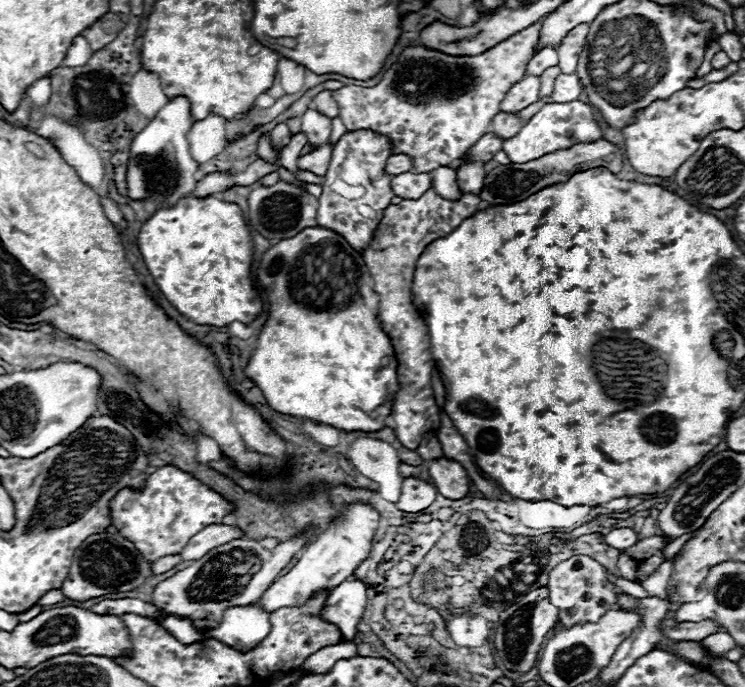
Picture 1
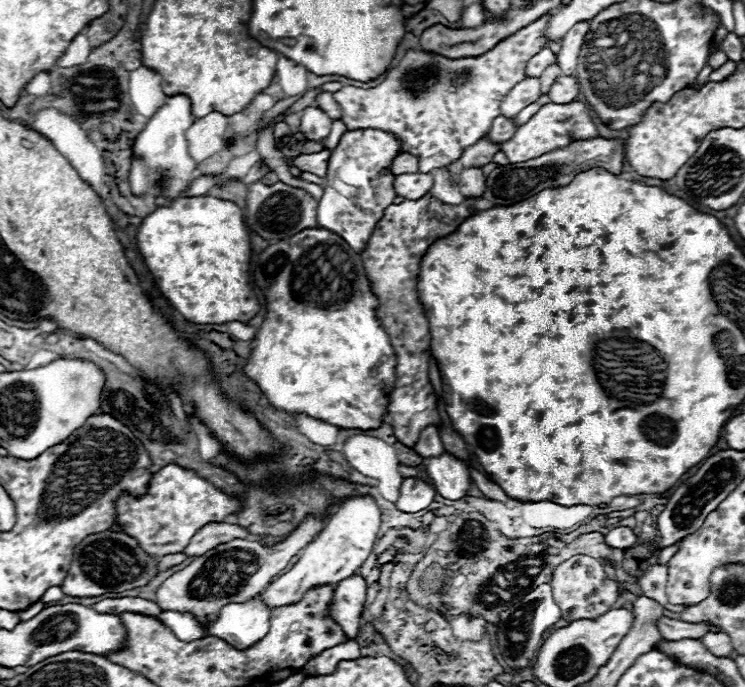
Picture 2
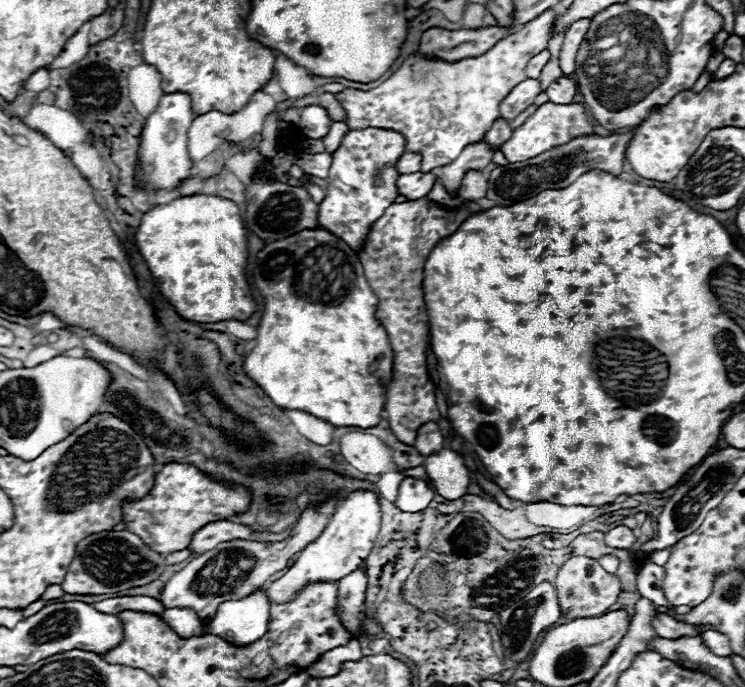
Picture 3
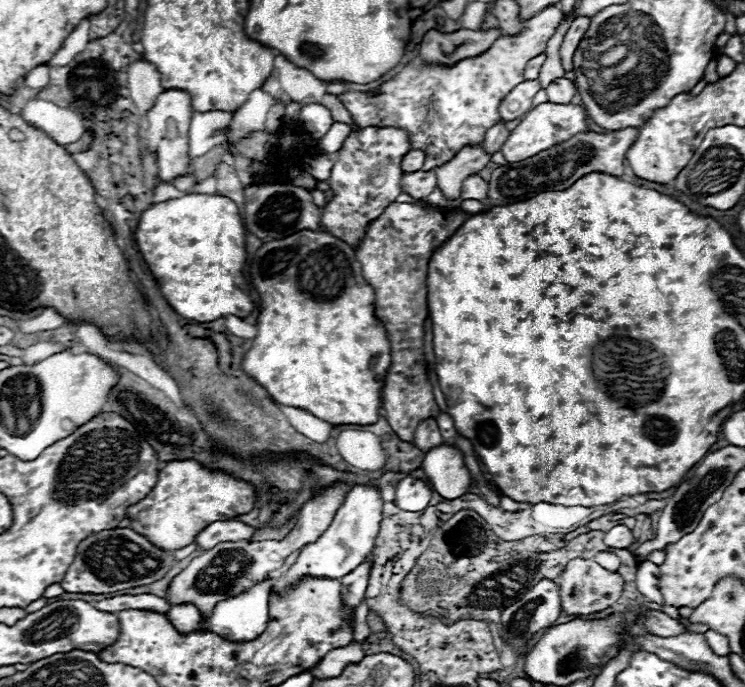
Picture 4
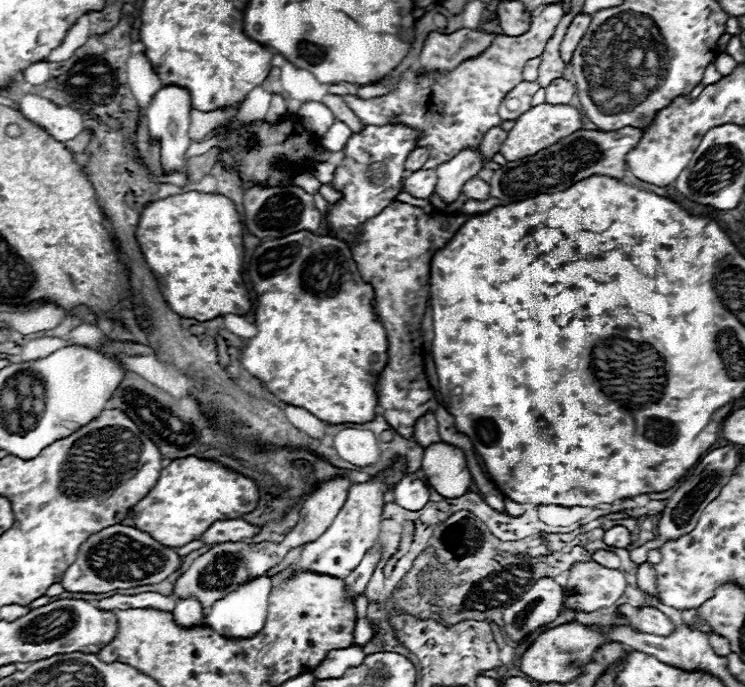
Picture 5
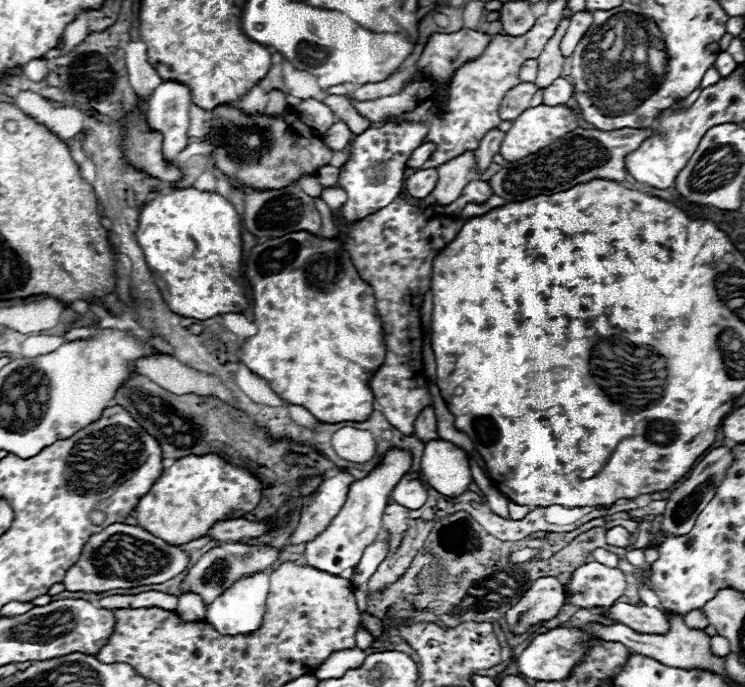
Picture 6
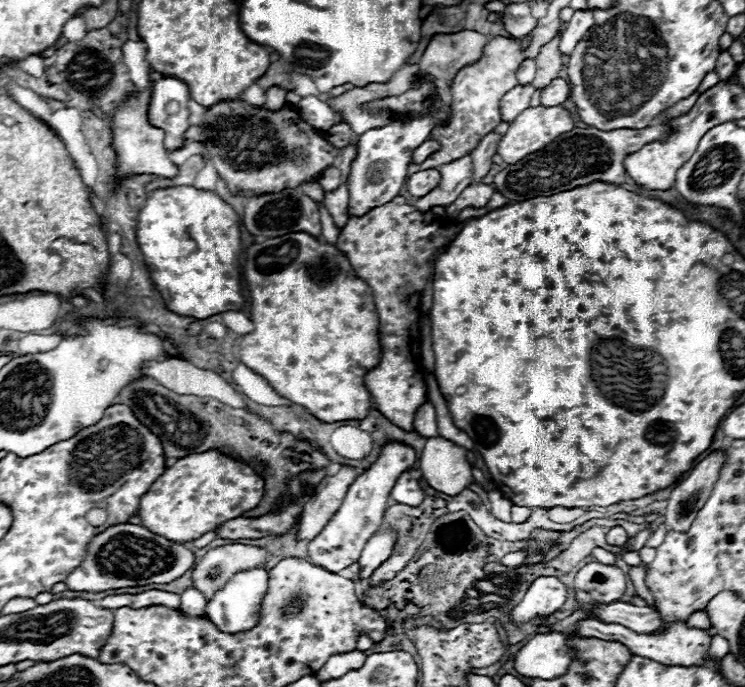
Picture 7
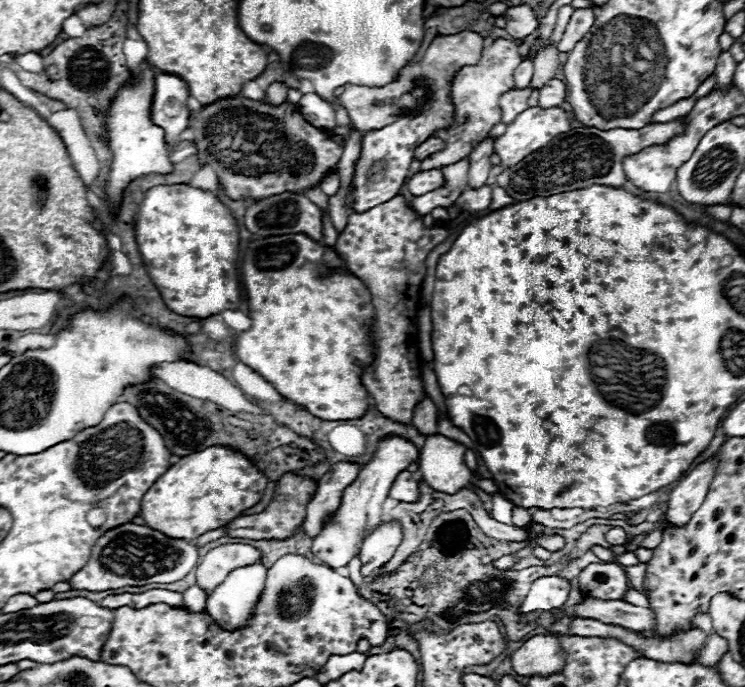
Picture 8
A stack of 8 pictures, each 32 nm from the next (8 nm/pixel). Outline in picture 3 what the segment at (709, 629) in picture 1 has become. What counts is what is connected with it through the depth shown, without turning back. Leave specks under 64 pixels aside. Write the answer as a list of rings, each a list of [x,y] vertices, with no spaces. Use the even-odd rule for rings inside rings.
[[[656,614],[650,622],[650,626],[656,630],[656,634],[660,638],[680,638],[680,636],[694,636],[694,634],[700,634],[694,626],[686,624],[686,622],[680,622],[668,614]]]

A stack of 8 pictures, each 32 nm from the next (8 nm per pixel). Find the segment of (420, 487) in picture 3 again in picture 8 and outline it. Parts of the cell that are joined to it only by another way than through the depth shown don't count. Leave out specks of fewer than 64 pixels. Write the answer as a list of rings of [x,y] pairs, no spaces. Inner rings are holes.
[[[408,470],[400,472],[398,478],[394,480],[388,496],[396,498],[396,500],[402,500],[402,502],[416,502],[416,498],[418,498],[418,480],[414,480],[412,472],[408,472]]]

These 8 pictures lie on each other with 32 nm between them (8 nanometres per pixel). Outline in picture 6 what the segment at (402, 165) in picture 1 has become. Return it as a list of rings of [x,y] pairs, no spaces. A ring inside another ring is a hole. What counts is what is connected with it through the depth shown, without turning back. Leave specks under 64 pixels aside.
[[[426,142],[426,144],[418,146],[418,148],[412,152],[412,156],[410,156],[410,160],[408,160],[408,166],[420,168],[420,166],[430,158],[430,154],[432,154],[434,150],[436,150],[436,144],[432,144],[432,142]]]

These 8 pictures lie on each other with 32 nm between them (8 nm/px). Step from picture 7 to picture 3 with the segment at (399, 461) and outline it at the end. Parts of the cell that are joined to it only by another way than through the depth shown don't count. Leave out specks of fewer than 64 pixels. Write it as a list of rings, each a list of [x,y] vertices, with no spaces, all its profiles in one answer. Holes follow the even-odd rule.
[[[370,490],[350,492],[336,508],[326,530],[300,552],[294,566],[282,578],[270,582],[268,592],[266,592],[268,600],[286,602],[308,582],[340,580],[340,578],[348,576],[350,572],[354,572],[358,566],[362,566],[366,562],[370,550],[374,548],[374,540],[380,530],[380,518],[382,518],[382,510],[380,510],[378,496],[374,492],[370,492]]]

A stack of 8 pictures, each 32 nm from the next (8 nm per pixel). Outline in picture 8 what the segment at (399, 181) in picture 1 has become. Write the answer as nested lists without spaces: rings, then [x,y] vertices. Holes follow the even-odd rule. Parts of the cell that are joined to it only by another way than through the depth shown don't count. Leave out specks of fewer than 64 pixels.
[[[428,170],[428,172],[418,172],[414,174],[412,178],[408,178],[406,186],[408,190],[414,194],[414,196],[420,196],[420,194],[426,194],[426,192],[432,192],[436,188],[442,188],[444,186],[444,174],[442,170]]]

